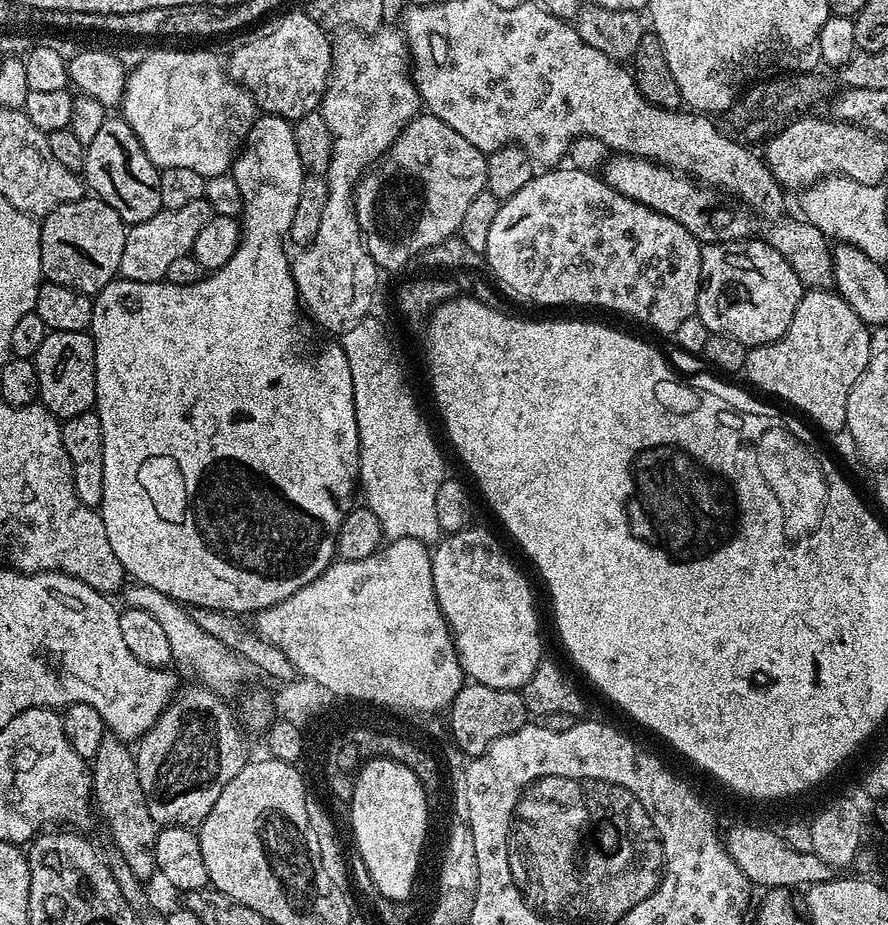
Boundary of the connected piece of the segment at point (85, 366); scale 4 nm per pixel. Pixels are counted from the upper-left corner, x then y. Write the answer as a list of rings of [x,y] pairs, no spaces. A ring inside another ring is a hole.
[[[49,332],[38,346],[34,363],[38,370],[39,403],[61,421],[93,411],[96,402],[96,347],[88,332]]]

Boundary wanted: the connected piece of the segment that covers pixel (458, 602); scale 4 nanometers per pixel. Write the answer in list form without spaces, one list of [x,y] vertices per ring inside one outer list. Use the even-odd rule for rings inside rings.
[[[469,526],[460,532],[447,533],[431,549],[431,554],[434,594],[452,630],[452,640],[465,677],[502,690],[523,689],[545,655],[544,644],[540,641],[540,620],[536,617],[536,604],[532,601],[532,588],[527,578],[516,569],[515,562],[504,553],[503,546],[484,528]]]

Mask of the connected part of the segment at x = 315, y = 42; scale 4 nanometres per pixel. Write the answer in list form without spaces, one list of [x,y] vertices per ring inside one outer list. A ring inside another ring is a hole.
[[[307,11],[287,12],[279,17],[281,20],[269,32],[238,45],[233,50],[232,57],[227,57],[226,67],[228,75],[256,100],[256,107],[261,113],[281,116],[295,122],[319,109],[320,99],[328,88],[328,77],[332,74],[334,44],[331,39],[328,41],[329,33],[322,26],[318,26],[318,22],[314,22],[314,18],[310,18]]]

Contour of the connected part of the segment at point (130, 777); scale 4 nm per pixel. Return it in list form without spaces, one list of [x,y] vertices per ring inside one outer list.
[[[105,734],[98,745],[98,754],[90,762],[94,804],[104,815],[104,822],[116,843],[114,852],[126,860],[140,881],[148,882],[157,875],[154,858],[154,842],[158,825],[150,818],[150,806],[146,806],[146,794],[142,794],[142,782],[138,782],[138,766],[133,749],[119,736]]]

